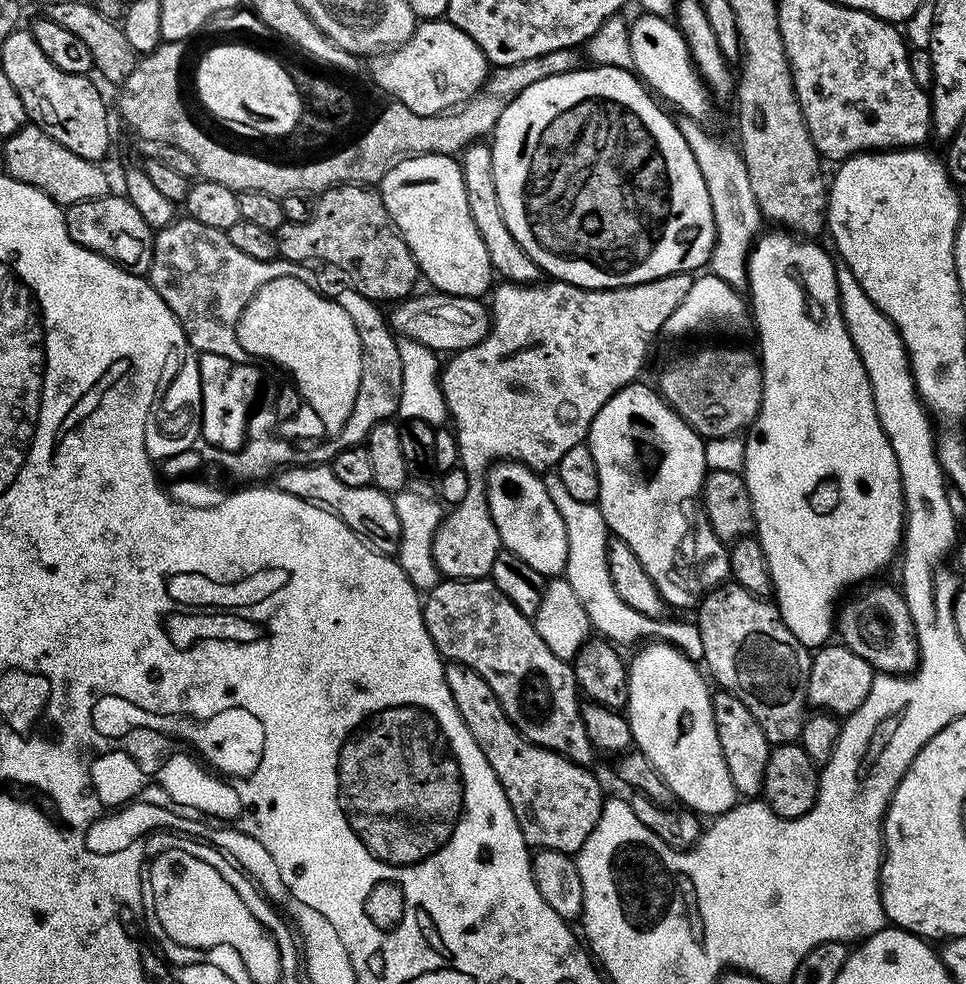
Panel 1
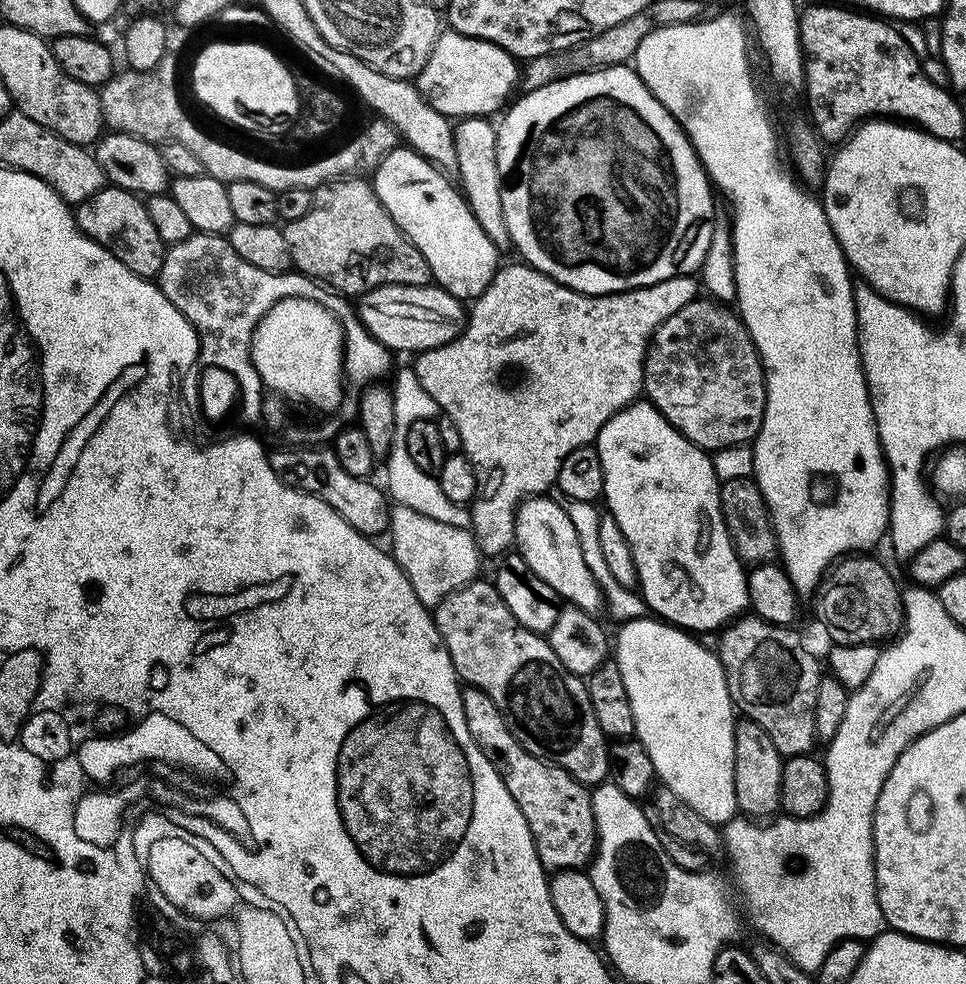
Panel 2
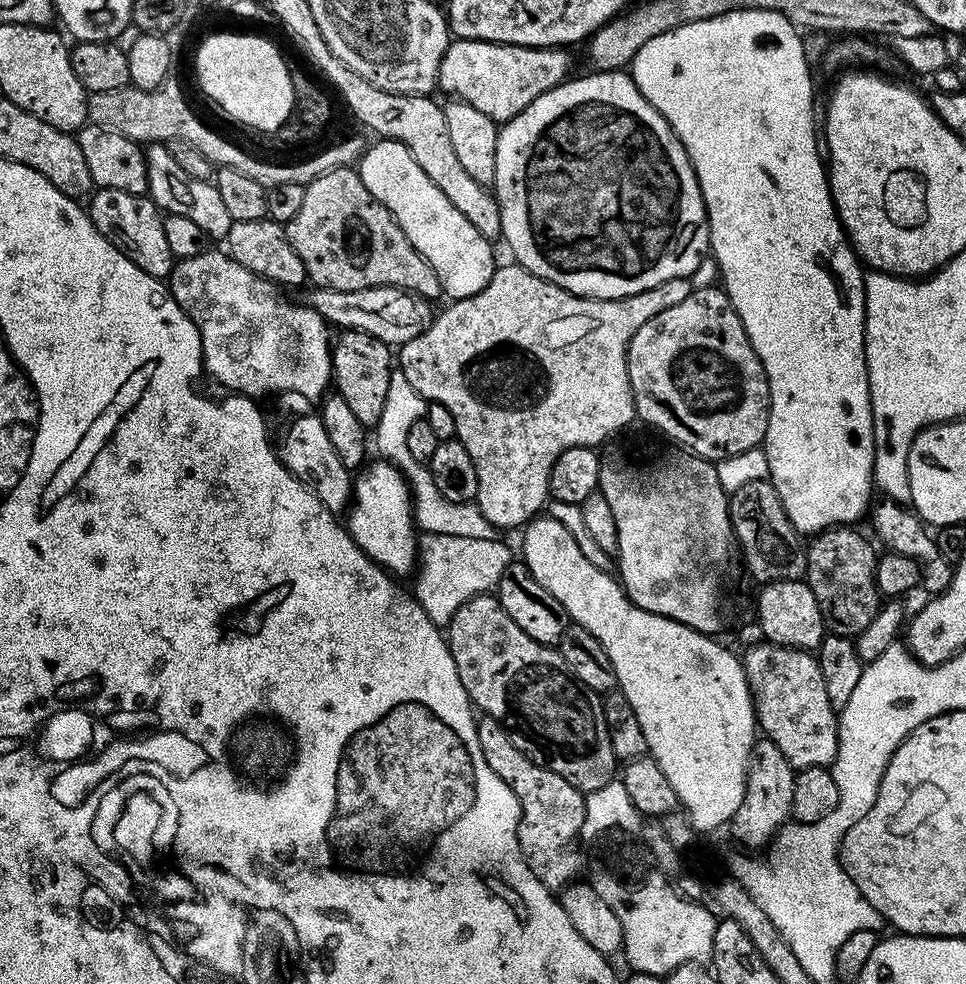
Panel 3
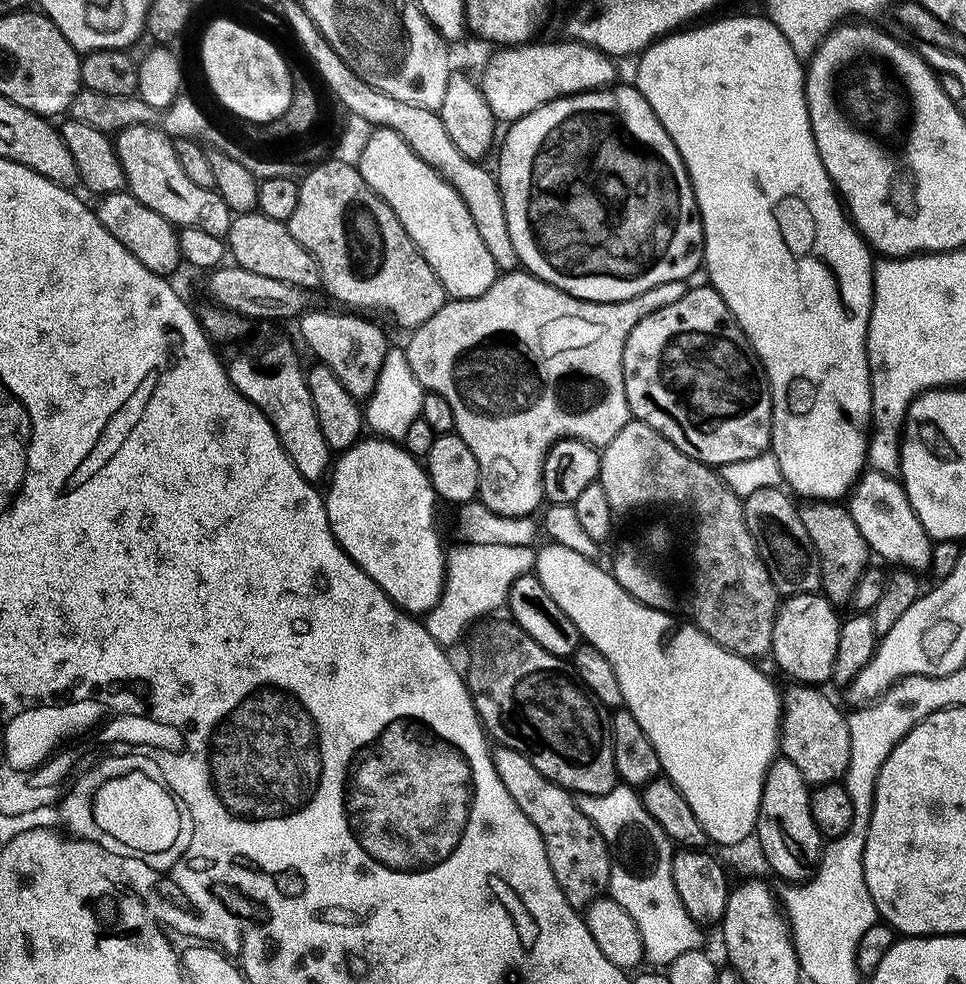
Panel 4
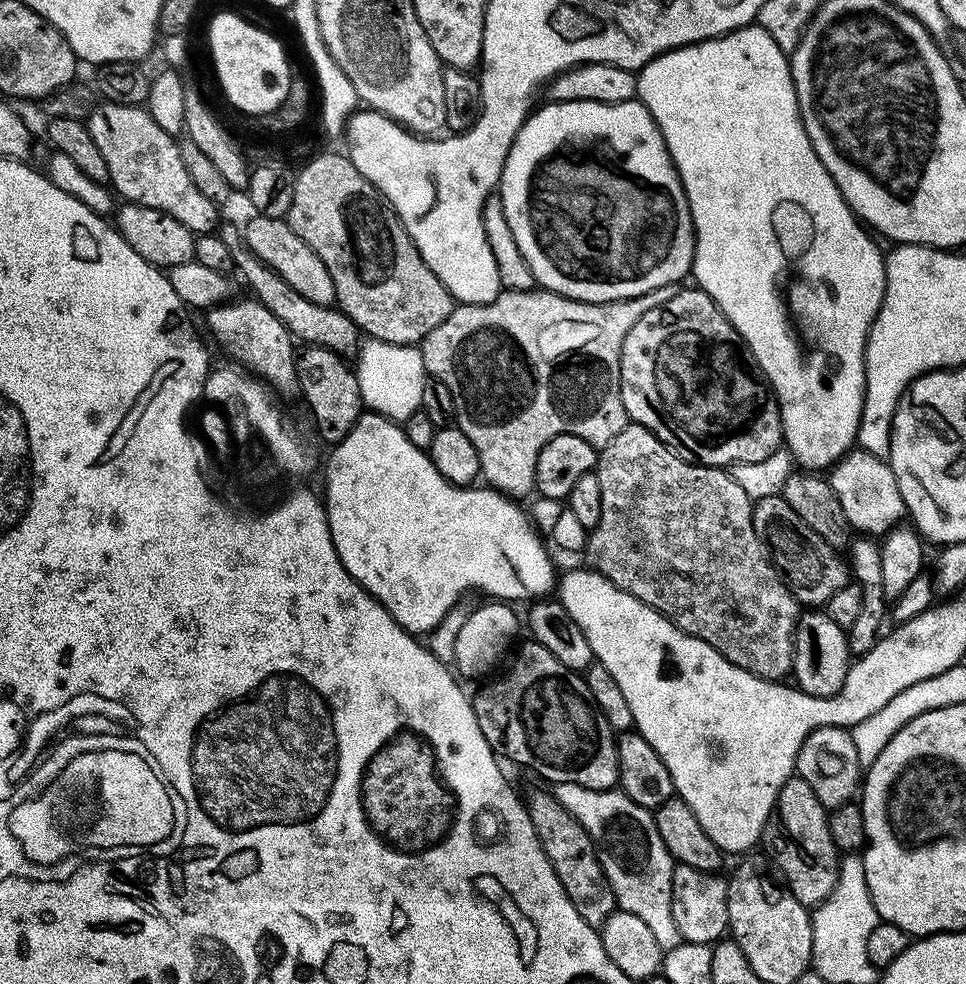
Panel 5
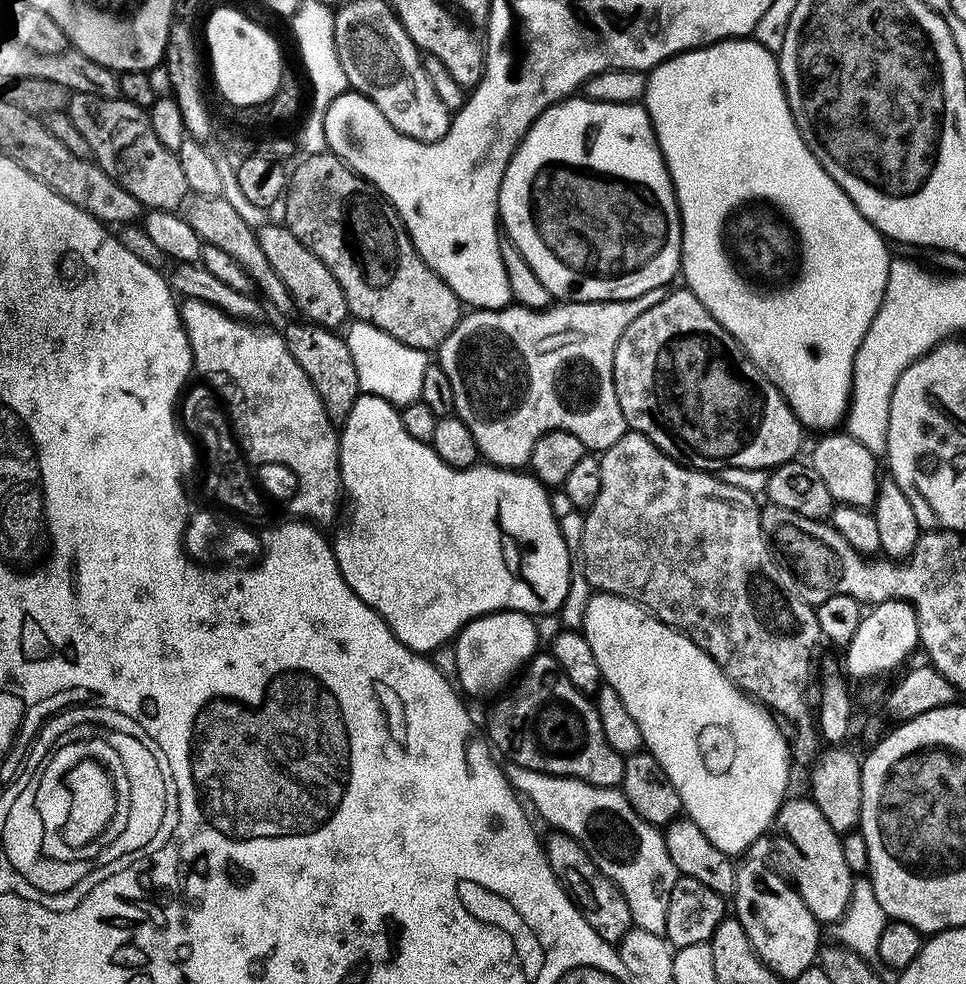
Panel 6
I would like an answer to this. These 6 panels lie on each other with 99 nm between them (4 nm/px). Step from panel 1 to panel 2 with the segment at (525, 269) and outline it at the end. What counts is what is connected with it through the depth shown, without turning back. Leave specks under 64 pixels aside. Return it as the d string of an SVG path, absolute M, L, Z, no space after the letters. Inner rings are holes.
M465 116L455 121L452 133L456 147L455 175L460 176L458 187L464 201L470 206L478 226L486 230L486 238L494 242L498 250L513 247L510 230L506 226L506 218L502 214L502 181L498 170L498 138L497 125L483 116Z

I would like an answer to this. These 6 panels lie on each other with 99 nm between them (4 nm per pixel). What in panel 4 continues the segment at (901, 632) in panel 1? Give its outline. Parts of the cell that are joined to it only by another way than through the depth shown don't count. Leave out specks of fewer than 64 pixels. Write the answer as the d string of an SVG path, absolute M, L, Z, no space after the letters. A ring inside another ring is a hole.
M809 500L799 505L802 526L806 526L806 534L812 543L812 549L820 560L820 588L823 595L827 596L837 606L847 605L852 599L854 586L858 586L858 578L862 578L865 568L870 564L870 553L866 538L858 531L854 518L848 513L843 503L834 500Z

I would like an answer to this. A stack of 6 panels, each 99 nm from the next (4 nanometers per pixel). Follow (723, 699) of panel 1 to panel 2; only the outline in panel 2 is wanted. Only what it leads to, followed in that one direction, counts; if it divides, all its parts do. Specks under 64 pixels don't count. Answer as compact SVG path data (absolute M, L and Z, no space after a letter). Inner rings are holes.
M737 719L734 730L734 794L737 809L745 817L768 818L780 808L784 762L785 757L780 755L778 746L774 746L770 734L766 734L758 722Z

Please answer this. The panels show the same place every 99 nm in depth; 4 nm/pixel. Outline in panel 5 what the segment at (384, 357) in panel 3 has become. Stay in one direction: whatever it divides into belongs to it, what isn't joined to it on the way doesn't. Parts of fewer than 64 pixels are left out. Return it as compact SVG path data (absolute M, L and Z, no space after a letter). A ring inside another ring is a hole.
M221 223L218 234L222 242L226 242L226 250L230 250L235 271L240 271L241 278L252 287L251 295L259 300L262 306L266 306L266 310L270 310L274 318L283 322L297 341L304 340L300 342L308 346L317 344L323 348L329 348L345 358L351 357L351 352L353 355L357 351L362 340L362 333L351 318L340 311L339 307L318 306L310 302L310 298L302 298L302 294L298 294L294 286L287 284L269 264L259 260L251 252L246 246L244 233L239 223L237 225Z

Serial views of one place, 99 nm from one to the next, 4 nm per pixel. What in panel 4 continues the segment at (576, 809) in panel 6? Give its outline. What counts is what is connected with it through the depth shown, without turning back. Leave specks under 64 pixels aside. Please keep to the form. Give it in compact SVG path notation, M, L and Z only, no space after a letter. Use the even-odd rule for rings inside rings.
M627 786L611 788L601 796L580 796L578 803L582 814L594 822L594 826L602 834L602 838L608 843L608 851L612 854L610 866L610 882L608 892L616 900L622 910L630 914L635 926L641 932L642 946L644 947L645 961L652 966L667 966L678 958L678 954L686 954L690 950L700 948L701 929L686 914L686 906L678 898L678 890L674 890L674 878L672 877L672 853L674 845L668 835L660 829L658 822L646 814L642 806L637 789Z

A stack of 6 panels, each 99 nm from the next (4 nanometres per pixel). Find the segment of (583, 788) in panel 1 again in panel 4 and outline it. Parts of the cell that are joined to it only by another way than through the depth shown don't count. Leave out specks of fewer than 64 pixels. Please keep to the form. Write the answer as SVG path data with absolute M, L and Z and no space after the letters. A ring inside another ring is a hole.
M513 748L491 749L494 770L498 778L502 778L502 786L514 798L518 810L534 822L542 842L546 846L546 858L550 862L550 870L554 870L554 878L566 894L566 898L572 903L573 908L584 910L596 899L603 897L608 892L610 882L610 866L612 854L608 851L608 843L602 838L600 831L582 814L577 797L560 784L555 784L550 778L546 778L518 750Z

